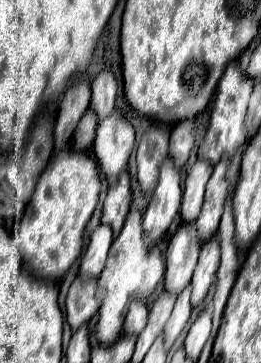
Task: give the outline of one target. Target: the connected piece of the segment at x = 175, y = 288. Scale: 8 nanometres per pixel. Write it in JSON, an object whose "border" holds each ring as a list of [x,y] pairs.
{"border":[[[182,223],[170,239],[166,251],[166,277],[164,287],[170,293],[180,293],[192,279],[200,253],[200,241],[194,223]]]}

